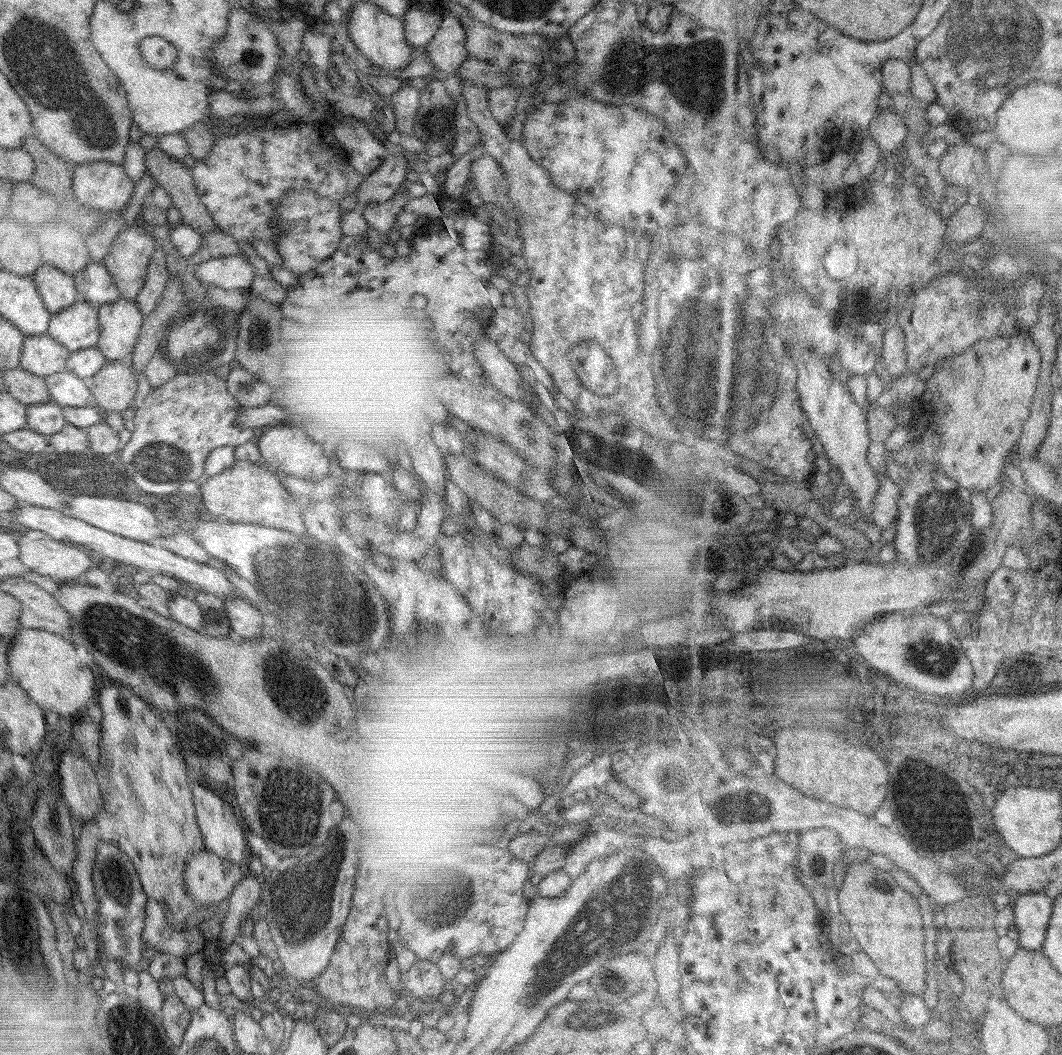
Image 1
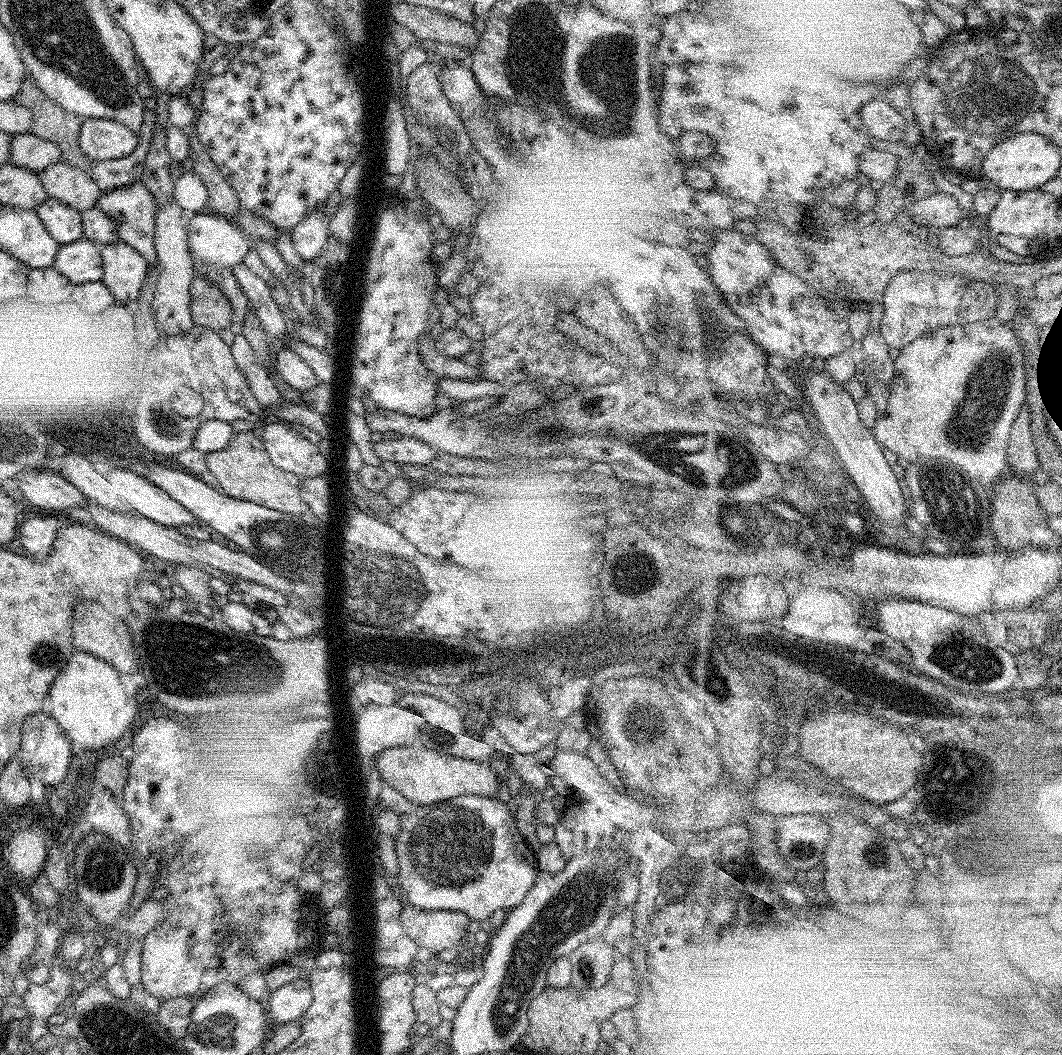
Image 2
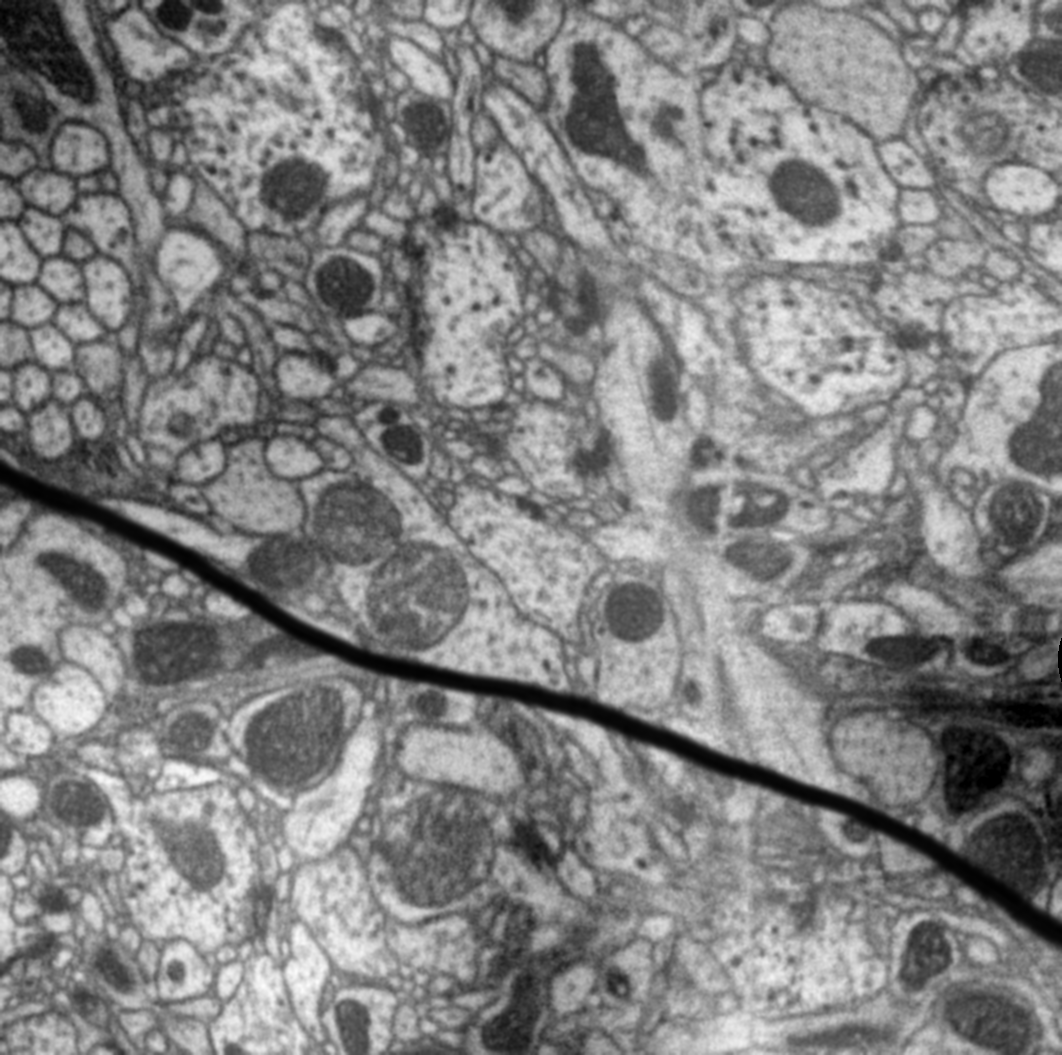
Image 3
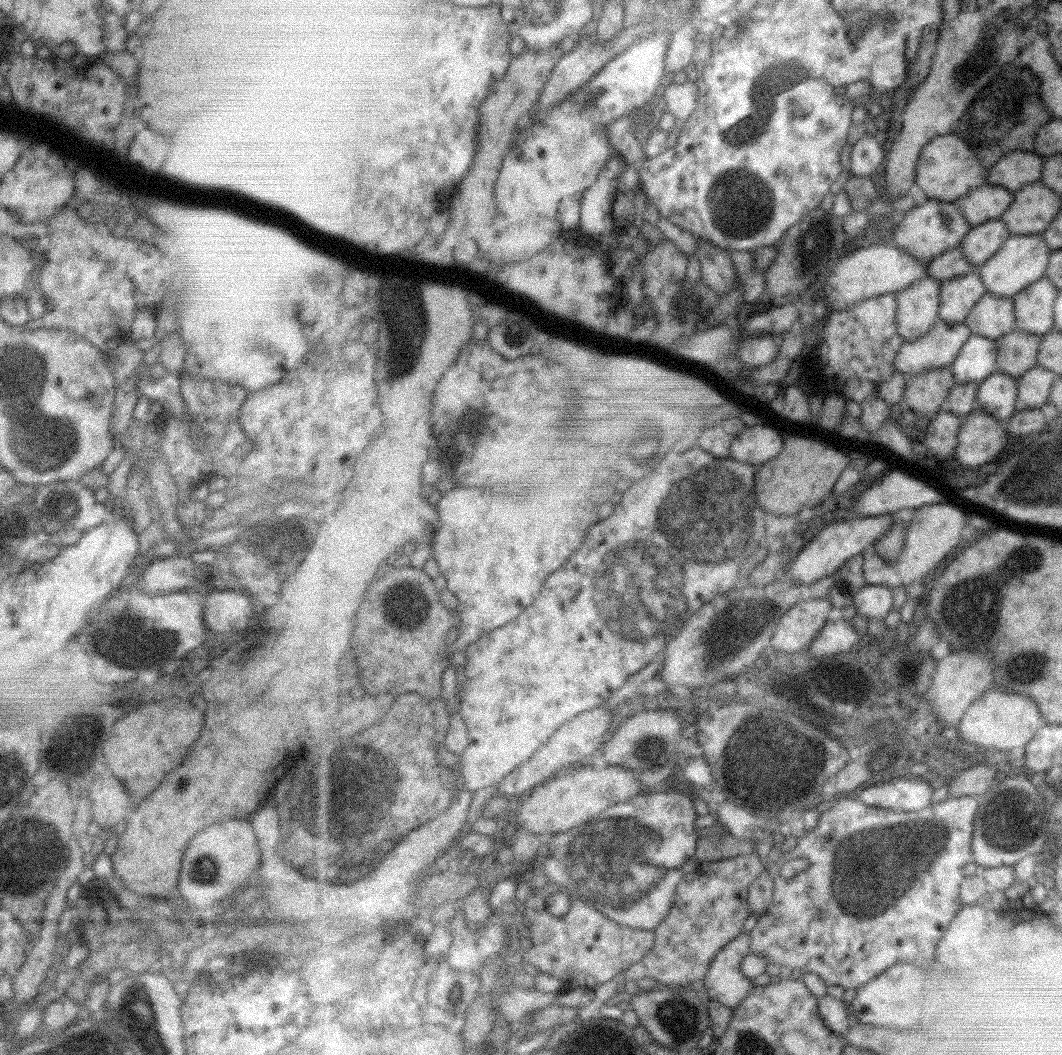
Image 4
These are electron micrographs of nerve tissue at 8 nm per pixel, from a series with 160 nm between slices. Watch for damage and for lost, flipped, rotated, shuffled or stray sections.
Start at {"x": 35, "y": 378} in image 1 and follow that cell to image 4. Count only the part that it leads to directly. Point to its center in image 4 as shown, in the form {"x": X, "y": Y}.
{"x": 1018, "y": 352}

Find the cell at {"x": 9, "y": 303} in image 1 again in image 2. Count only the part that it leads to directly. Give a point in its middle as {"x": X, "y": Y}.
{"x": 17, "y": 231}

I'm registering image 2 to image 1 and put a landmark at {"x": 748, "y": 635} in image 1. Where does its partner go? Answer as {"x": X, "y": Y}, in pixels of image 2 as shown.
{"x": 767, "y": 613}

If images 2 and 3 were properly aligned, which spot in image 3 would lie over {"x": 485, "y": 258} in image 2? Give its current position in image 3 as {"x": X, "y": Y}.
{"x": 545, "y": 280}

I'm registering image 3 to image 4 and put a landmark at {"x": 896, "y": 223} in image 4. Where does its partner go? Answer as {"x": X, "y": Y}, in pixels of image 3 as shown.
{"x": 124, "y": 205}

